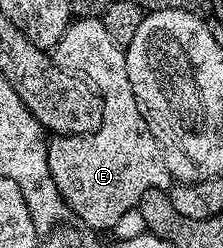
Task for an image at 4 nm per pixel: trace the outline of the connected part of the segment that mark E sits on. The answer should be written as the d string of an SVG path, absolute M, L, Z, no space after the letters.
M99 16L82 17L73 20L51 50L52 64L60 69L69 69L83 75L93 89L100 94L104 105L102 123L92 133L79 135L56 135L48 141L48 166L50 175L64 196L64 201L76 212L78 219L97 231L111 231L121 215L139 206L142 195L151 189L167 190L173 184L172 172L166 167L164 149L150 131L138 103L134 99L134 87L130 87L130 75L126 71L125 46L119 45L106 31Z

